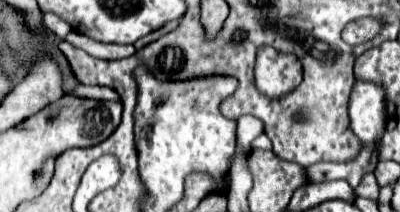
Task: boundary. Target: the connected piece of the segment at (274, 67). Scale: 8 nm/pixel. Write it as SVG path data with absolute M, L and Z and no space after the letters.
M262 47L256 61L256 85L270 97L292 91L302 81L302 65L294 55L276 53L272 47Z

